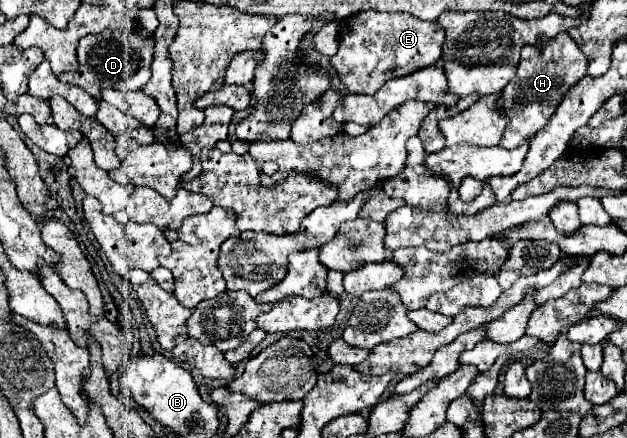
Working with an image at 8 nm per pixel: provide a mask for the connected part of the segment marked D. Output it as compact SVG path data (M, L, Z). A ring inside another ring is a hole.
M144 27L138 29L106 29L98 35L88 35L80 39L78 45L78 71L64 73L58 79L66 83L74 83L88 91L94 99L100 99L100 91L104 87L120 89L120 91L138 91L150 79L150 63L154 53L154 35Z

